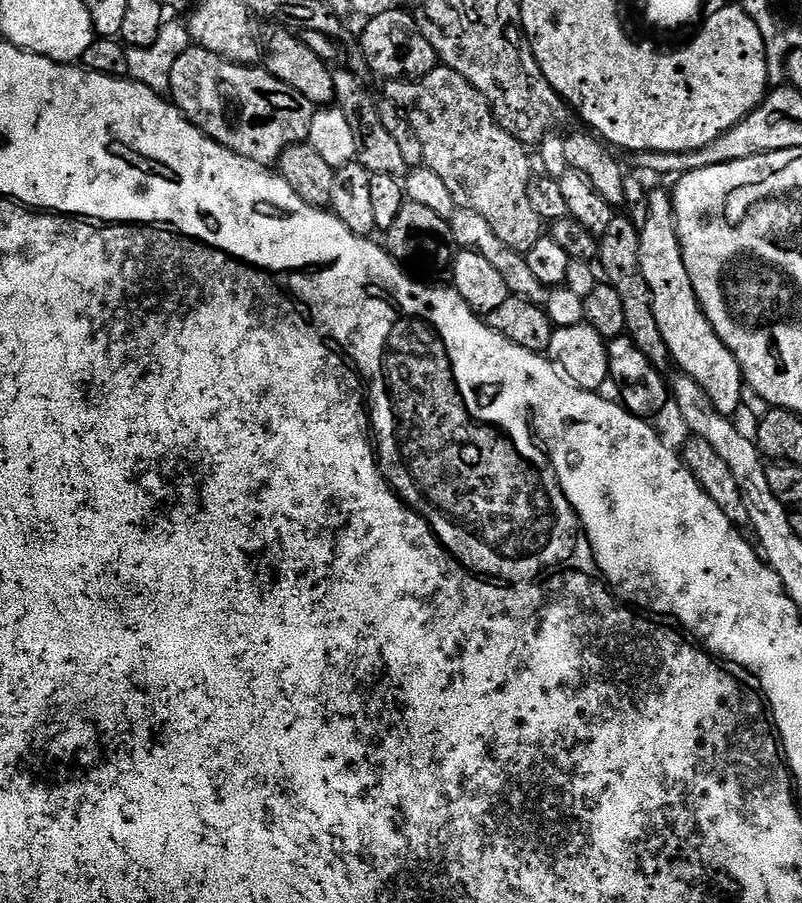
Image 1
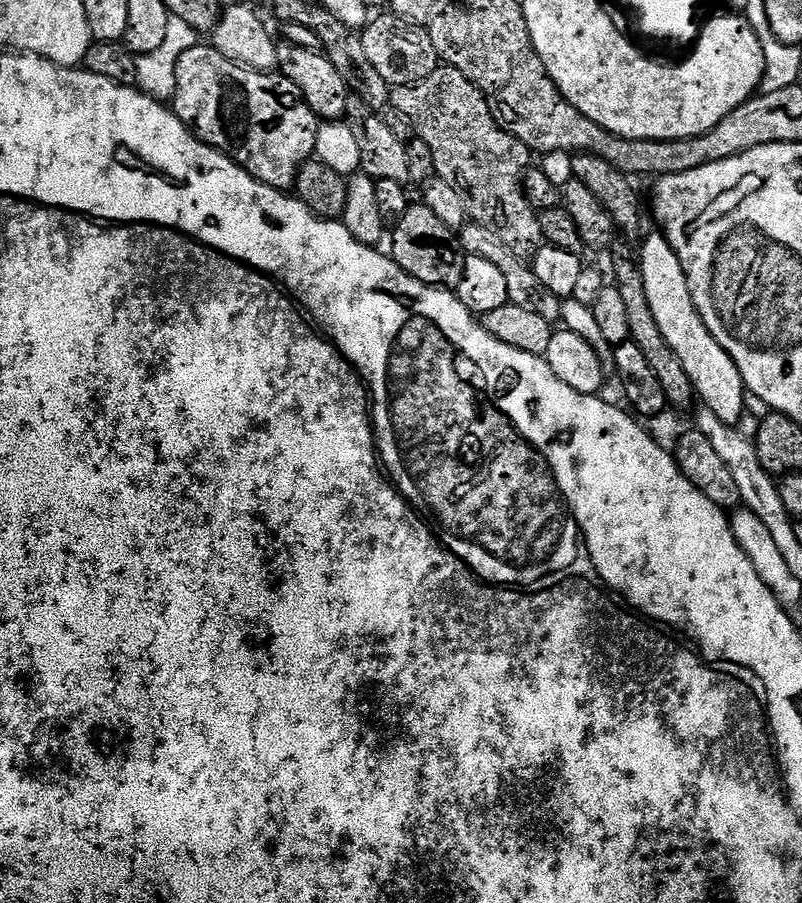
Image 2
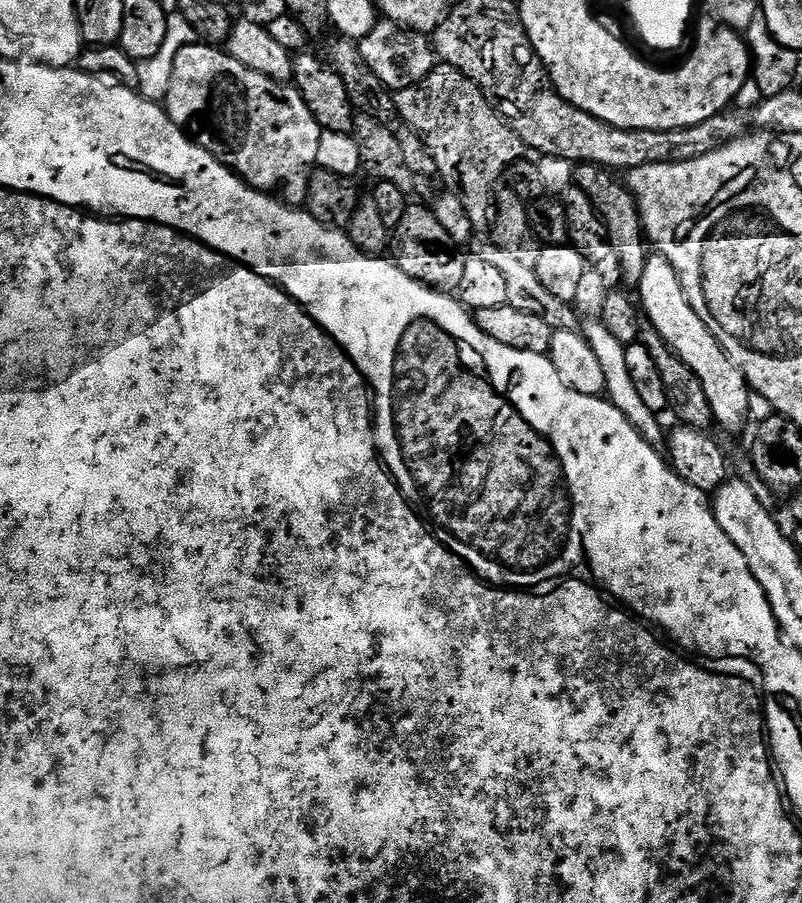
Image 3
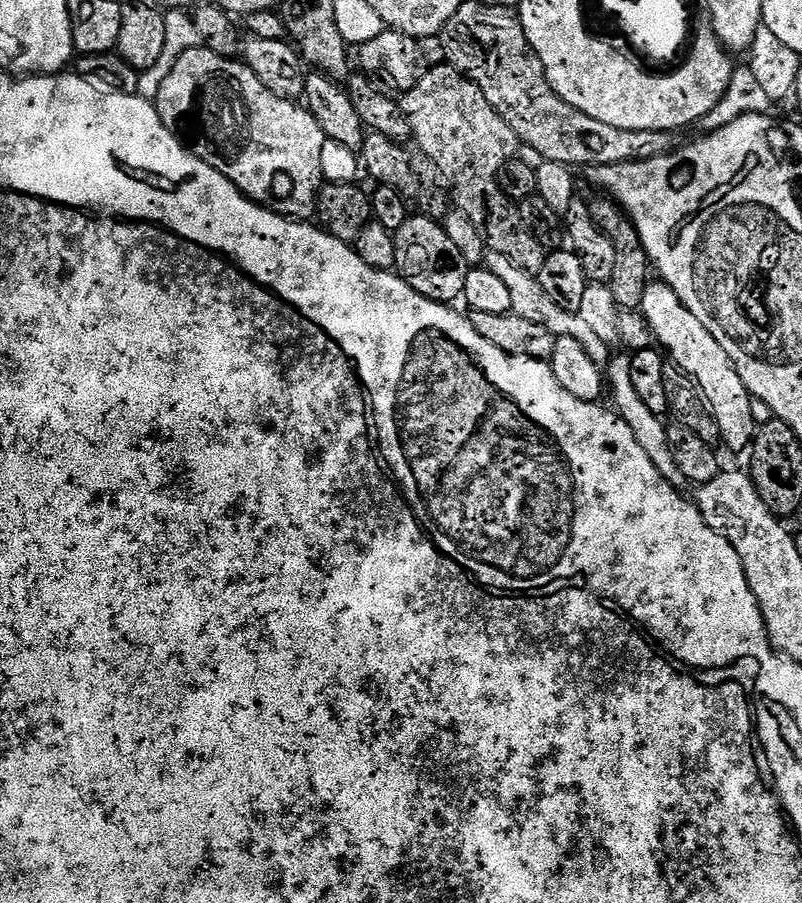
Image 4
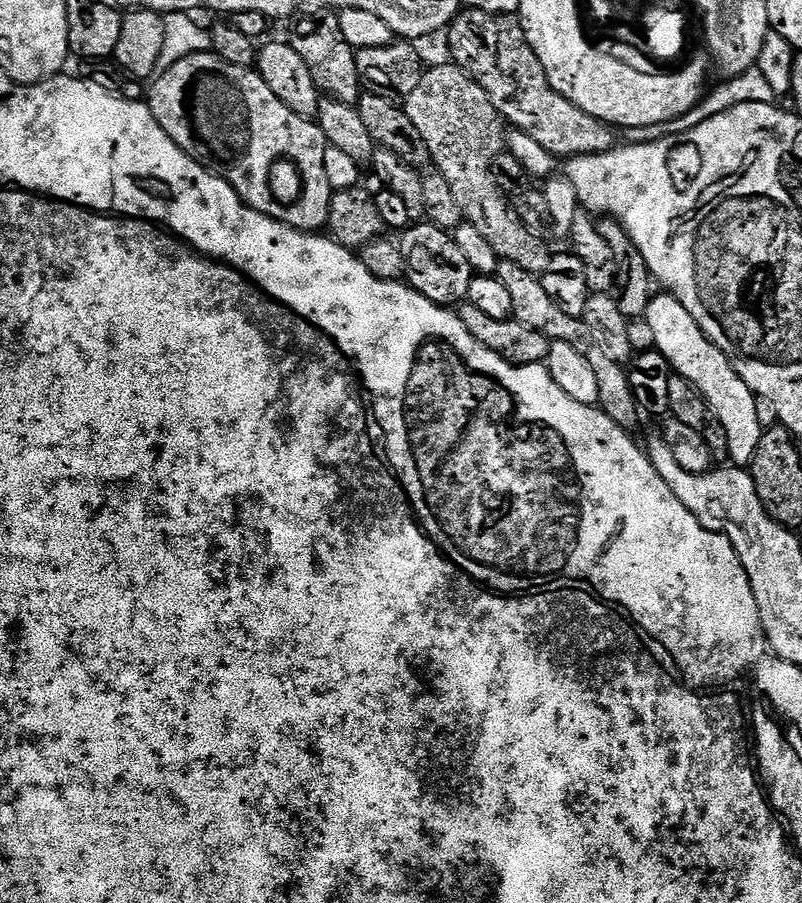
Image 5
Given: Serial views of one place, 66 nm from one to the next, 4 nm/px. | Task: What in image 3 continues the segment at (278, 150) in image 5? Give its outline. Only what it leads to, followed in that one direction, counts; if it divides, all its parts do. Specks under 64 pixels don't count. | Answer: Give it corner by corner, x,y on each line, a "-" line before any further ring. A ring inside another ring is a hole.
197,42
183,48
174,58
174,74
170,74
170,90
162,104
170,119
180,128
185,129
195,144
202,146
202,150
209,152
216,160
221,160
227,168
233,169
236,175
251,188
257,188
259,192
271,193
272,187
277,184
278,187
284,188
283,203
289,206
307,205
308,183
311,182
313,171
317,167
318,142
322,129
320,123
314,118
314,114
310,114
310,106
306,106
306,102
297,88
288,84
280,84
276,80
266,78
262,74
242,66
242,62
238,62
233,56
228,55
227,51
221,50
219,47

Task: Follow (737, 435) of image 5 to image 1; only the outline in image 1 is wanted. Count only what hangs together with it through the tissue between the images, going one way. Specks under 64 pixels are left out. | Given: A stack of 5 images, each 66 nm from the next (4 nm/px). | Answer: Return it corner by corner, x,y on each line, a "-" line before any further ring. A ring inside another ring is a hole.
667,191
650,193
648,208
648,217
644,224
642,220
640,228
642,274
646,274
646,282
650,282
654,318
658,318
658,330
662,330
669,357
680,367
677,369
683,375
694,378
694,382
698,382
698,386
710,394
710,402
714,402
722,415
735,417
735,412
739,413
742,408
740,399
746,387
744,374
734,354
730,354
722,338
718,338
714,326
710,326
694,294
694,286
690,282
676,233
676,215
671,195

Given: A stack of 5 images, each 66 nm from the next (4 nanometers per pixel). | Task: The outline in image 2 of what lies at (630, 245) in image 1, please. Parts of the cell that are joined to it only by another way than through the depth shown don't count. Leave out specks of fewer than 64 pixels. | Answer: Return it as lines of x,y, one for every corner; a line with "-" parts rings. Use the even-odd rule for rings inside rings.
620,256
612,264
612,272
616,275
614,285
618,292
622,294
623,305
626,306
627,325
631,332
631,343
636,344
638,350
642,350
642,354
646,354
646,362
650,366
650,370
654,370
658,382
662,386
665,401
671,407
673,404
676,408
690,407
689,409
691,409
694,404
692,383
682,366
682,362
678,358
678,354
674,354
672,347
666,342
666,338
662,338
662,330
658,330
658,322
654,322
654,312
650,310
650,304
646,302
645,286
642,282
639,263
633,257
631,260
628,256

